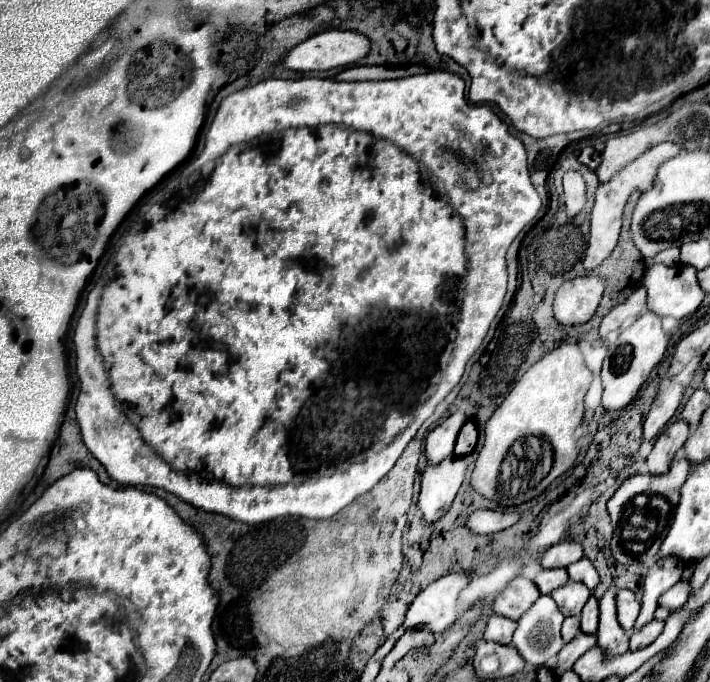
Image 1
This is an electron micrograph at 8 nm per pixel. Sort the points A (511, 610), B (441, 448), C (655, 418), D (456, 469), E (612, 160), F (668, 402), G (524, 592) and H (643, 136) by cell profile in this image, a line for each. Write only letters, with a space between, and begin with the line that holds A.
A G
B
C F
D
E H

